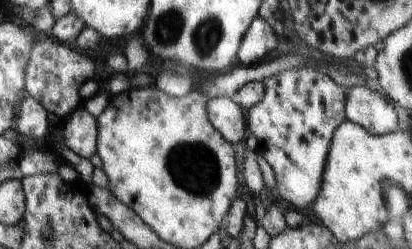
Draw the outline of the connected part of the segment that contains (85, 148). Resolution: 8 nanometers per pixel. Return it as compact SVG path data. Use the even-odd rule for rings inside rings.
M83 107L73 111L61 124L64 143L78 156L90 159L97 150L97 121Z

